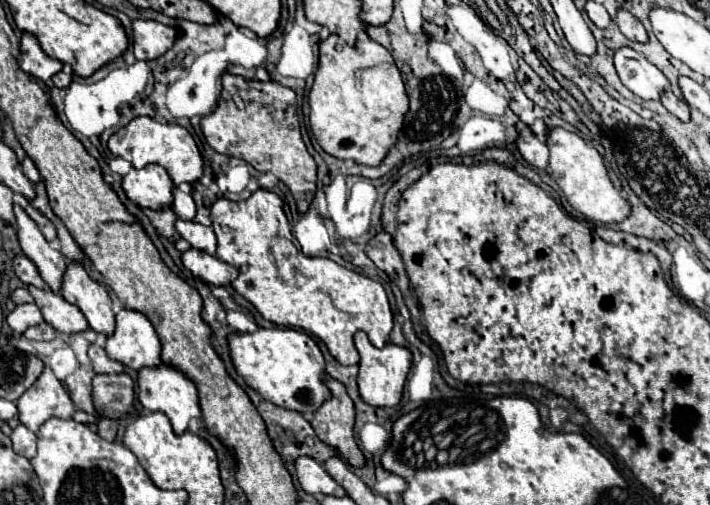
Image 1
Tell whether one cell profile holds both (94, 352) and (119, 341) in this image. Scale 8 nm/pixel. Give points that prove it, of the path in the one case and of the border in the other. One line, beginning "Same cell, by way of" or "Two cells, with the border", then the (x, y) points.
Two cells, with the border (103, 345), (105, 347), (106, 354), (108, 354), (108, 356), (111, 359), (114, 359), (116, 362), (121, 362), (126, 367), (127, 370)

